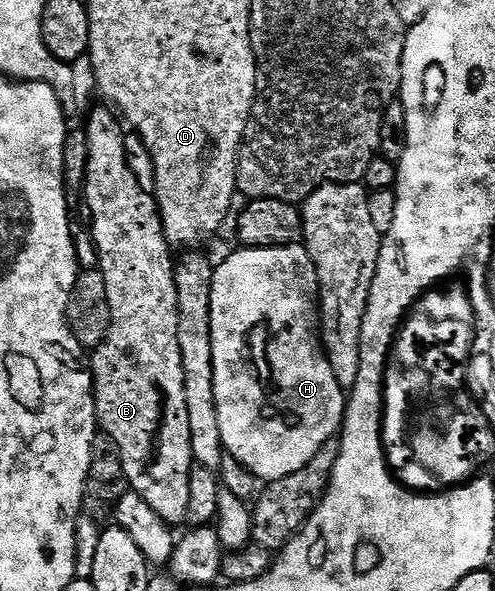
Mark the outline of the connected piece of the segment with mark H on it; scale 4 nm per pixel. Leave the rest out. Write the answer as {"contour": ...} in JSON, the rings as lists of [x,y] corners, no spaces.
{"contour":[[[291,244],[285,248],[245,248],[225,258],[215,265],[212,273],[212,293],[210,294],[210,330],[212,331],[212,349],[214,350],[214,398],[218,406],[218,427],[222,430],[224,451],[232,456],[244,468],[249,468],[263,482],[281,480],[306,466],[327,440],[339,433],[344,422],[346,390],[334,376],[328,357],[324,355],[324,346],[320,334],[320,313],[318,297],[320,283],[314,262],[308,251],[300,244]]]}

